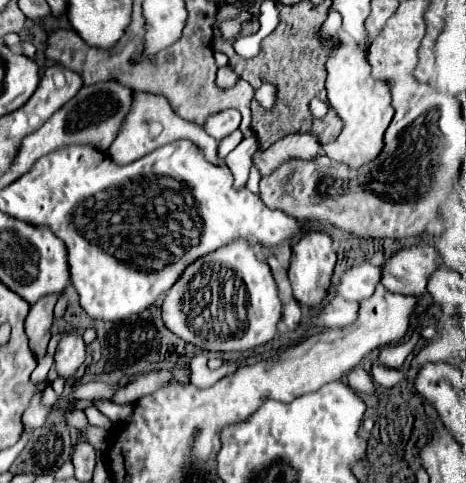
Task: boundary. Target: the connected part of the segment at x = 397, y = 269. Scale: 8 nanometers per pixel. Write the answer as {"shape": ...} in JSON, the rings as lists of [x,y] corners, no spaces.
{"shape":[[[416,245],[394,253],[384,265],[386,289],[402,295],[426,295],[428,279],[438,269],[438,251],[432,245]]]}

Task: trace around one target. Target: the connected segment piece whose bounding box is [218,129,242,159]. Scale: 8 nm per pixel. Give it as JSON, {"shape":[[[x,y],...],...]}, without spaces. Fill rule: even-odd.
{"shape":[[[236,129],[234,133],[230,133],[228,137],[224,137],[224,139],[220,141],[220,145],[218,145],[218,157],[224,159],[240,141],[242,141],[242,133]]]}

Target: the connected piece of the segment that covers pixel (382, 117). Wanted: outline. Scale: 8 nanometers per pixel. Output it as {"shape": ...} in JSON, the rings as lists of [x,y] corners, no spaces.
{"shape":[[[340,43],[336,53],[332,53],[332,57],[328,59],[326,71],[328,101],[340,115],[344,128],[334,142],[323,146],[324,151],[328,157],[346,163],[350,169],[360,169],[366,163],[374,161],[384,149],[384,131],[394,117],[394,109],[390,105],[390,85],[386,81],[374,81],[370,77],[370,65],[364,51],[360,49],[360,45],[352,43]]]}

